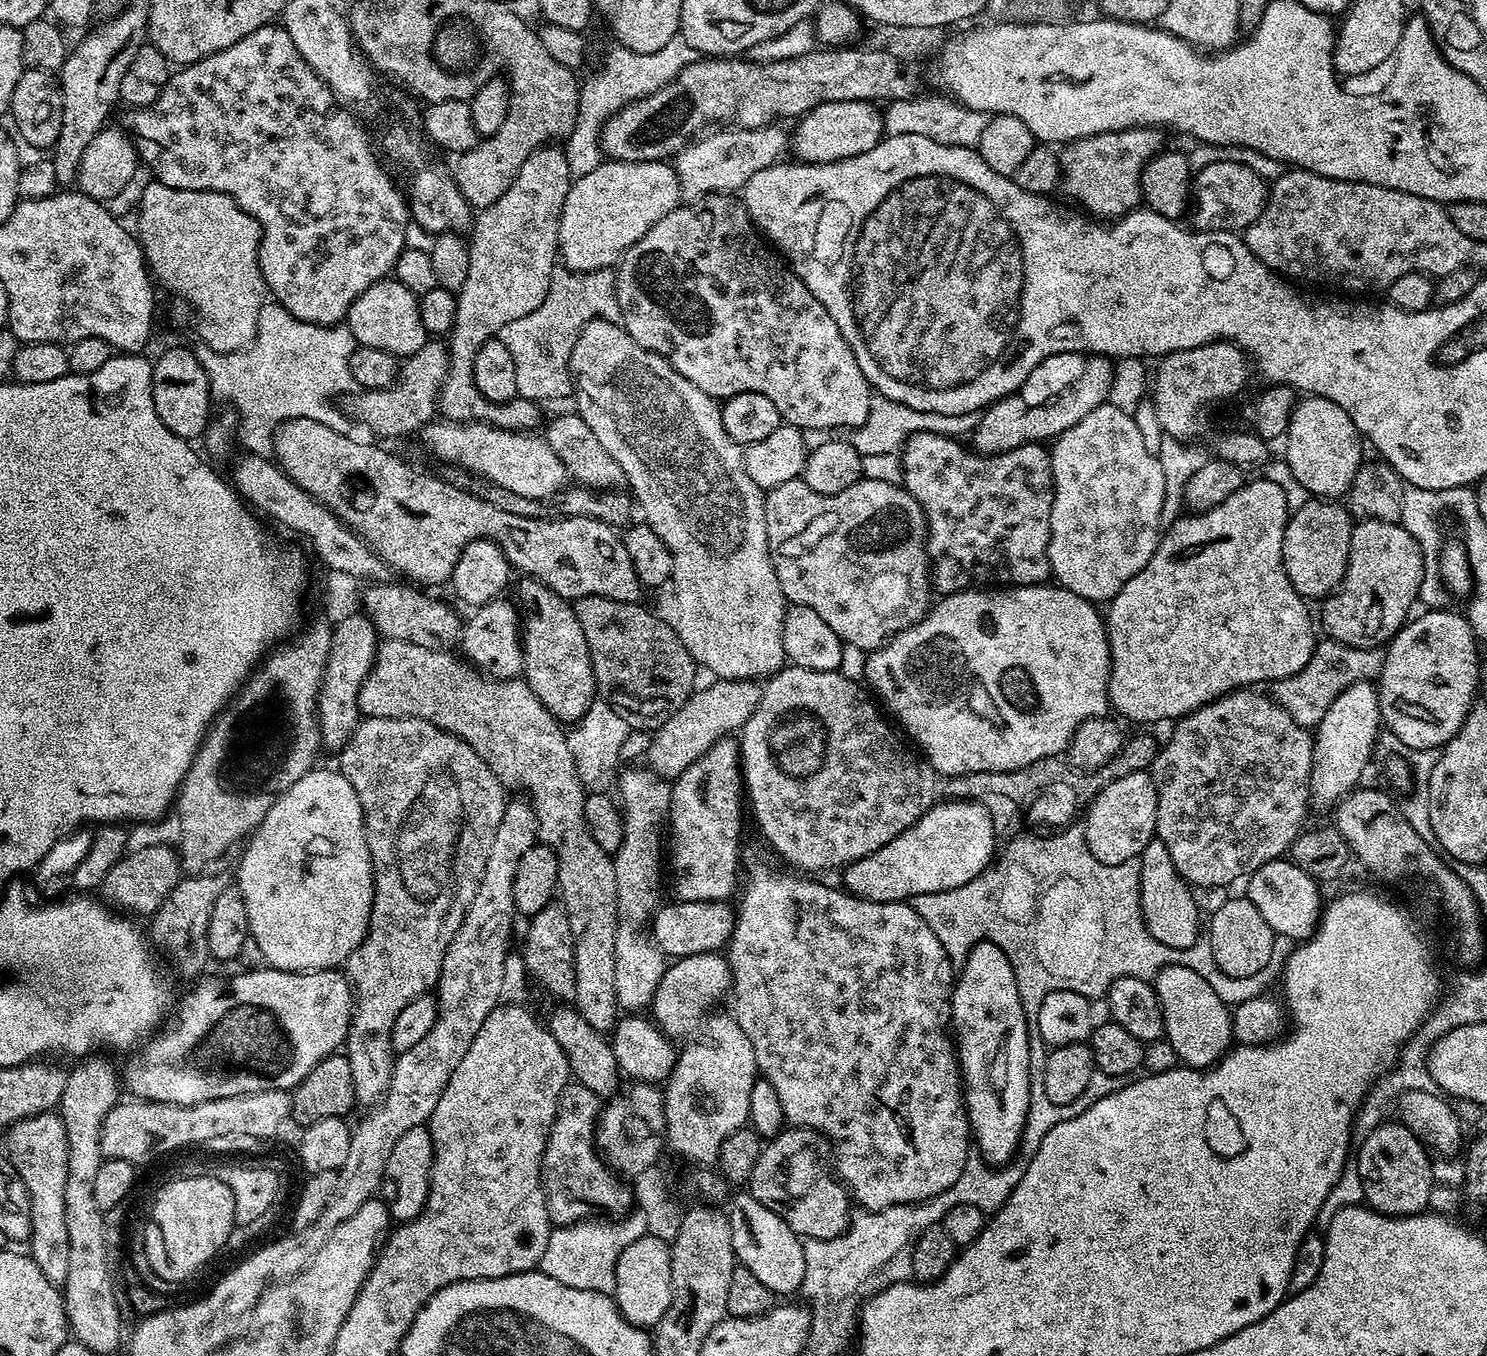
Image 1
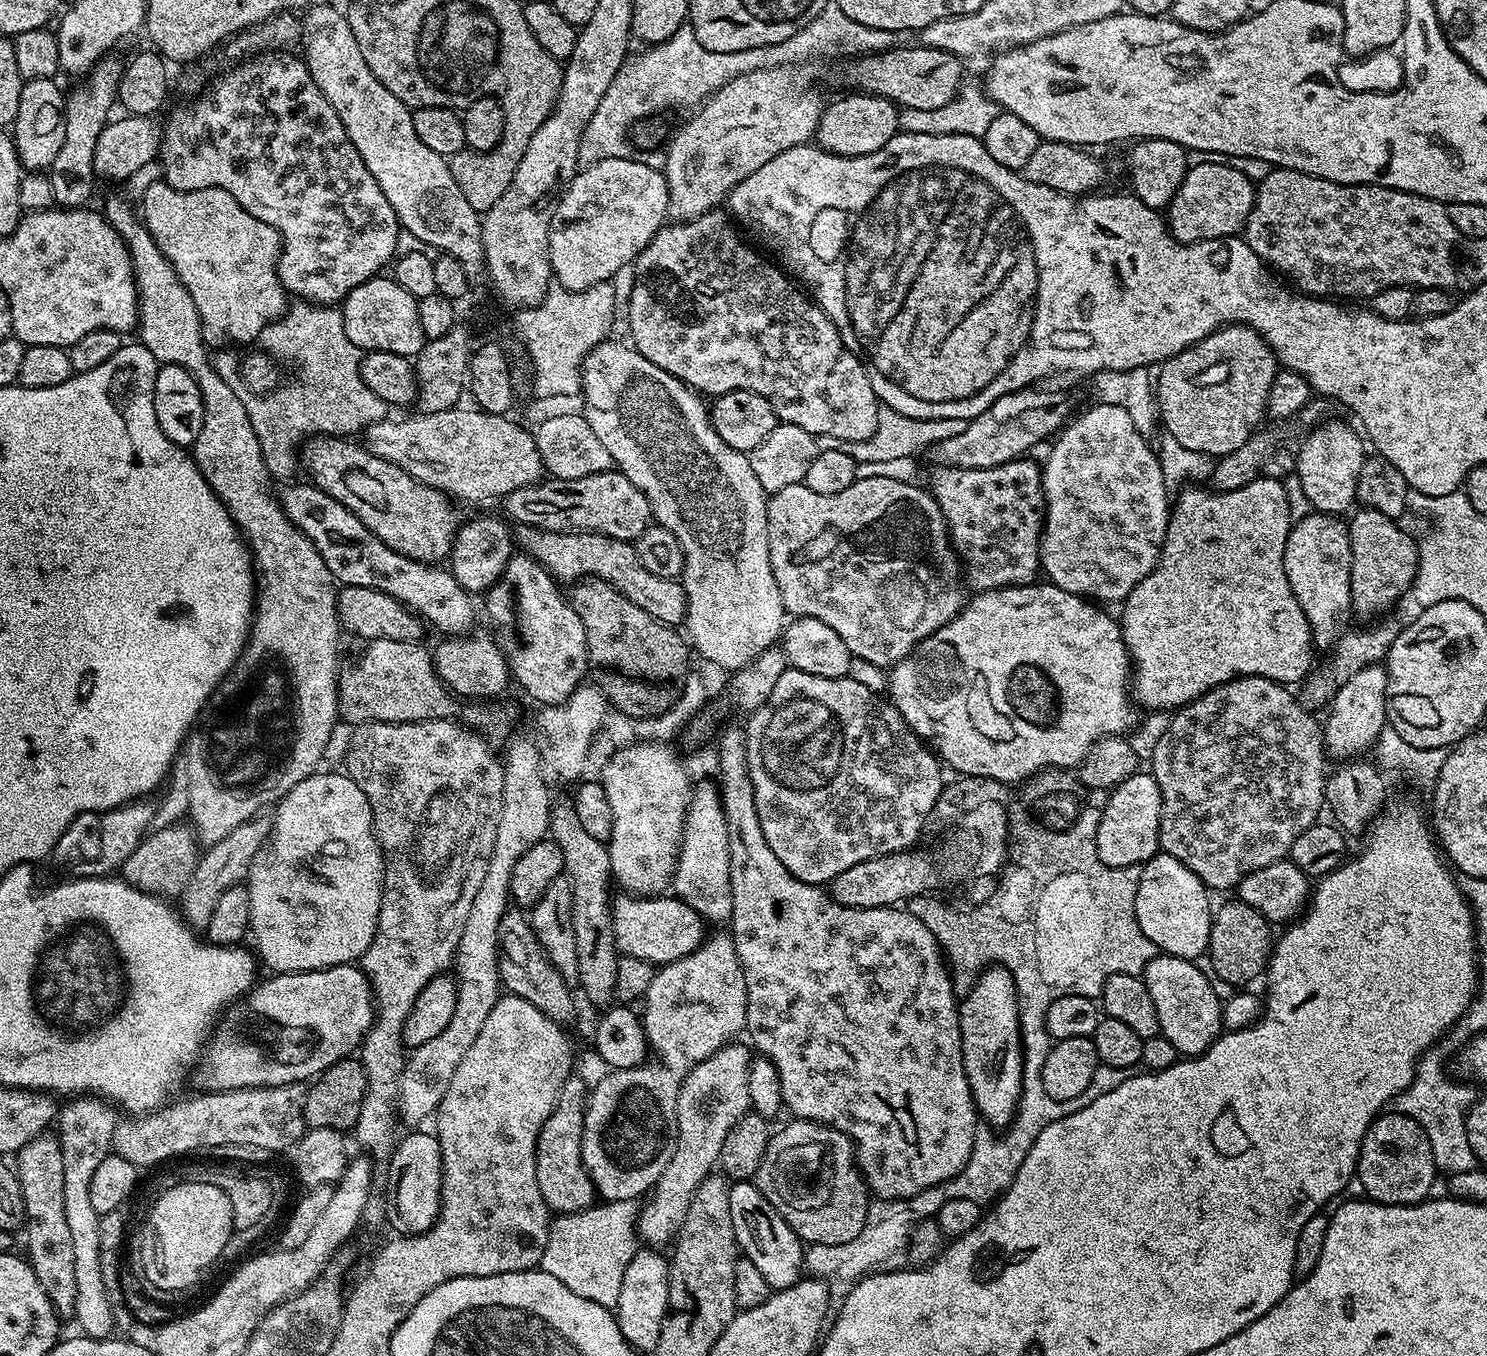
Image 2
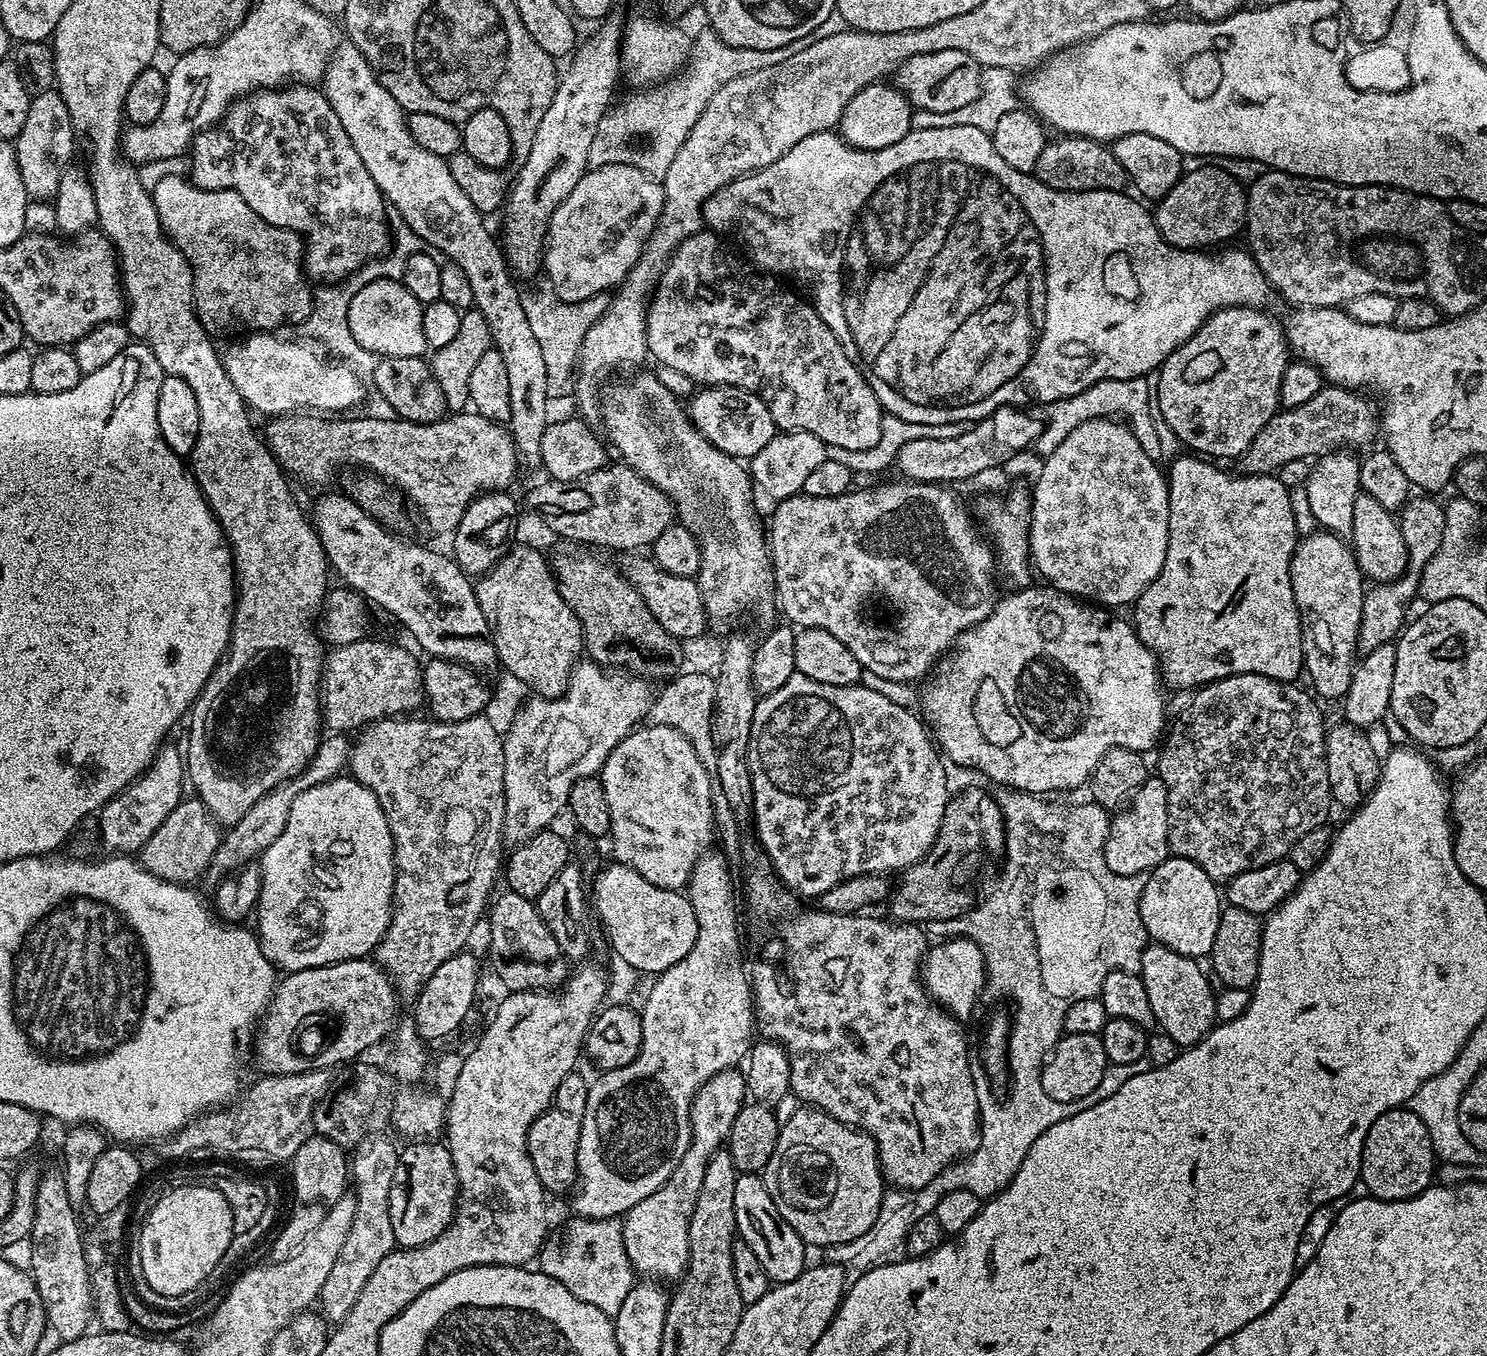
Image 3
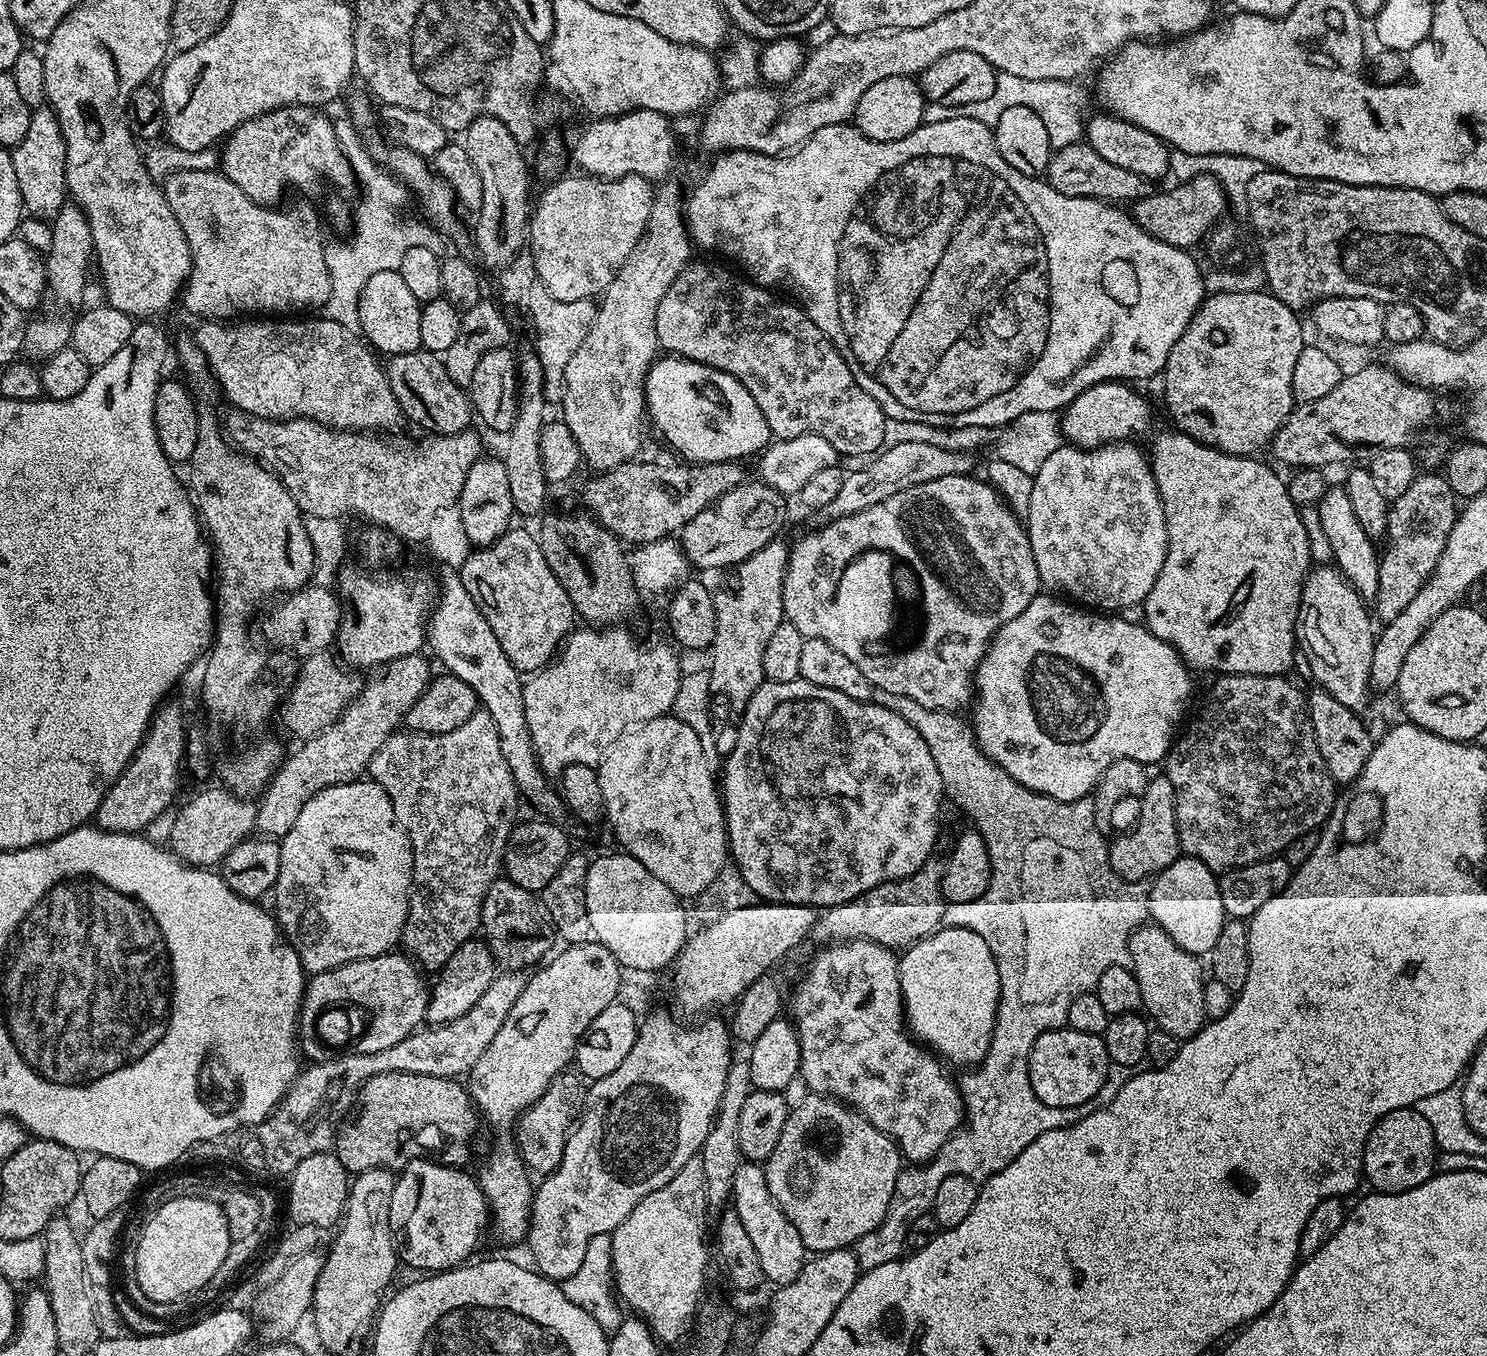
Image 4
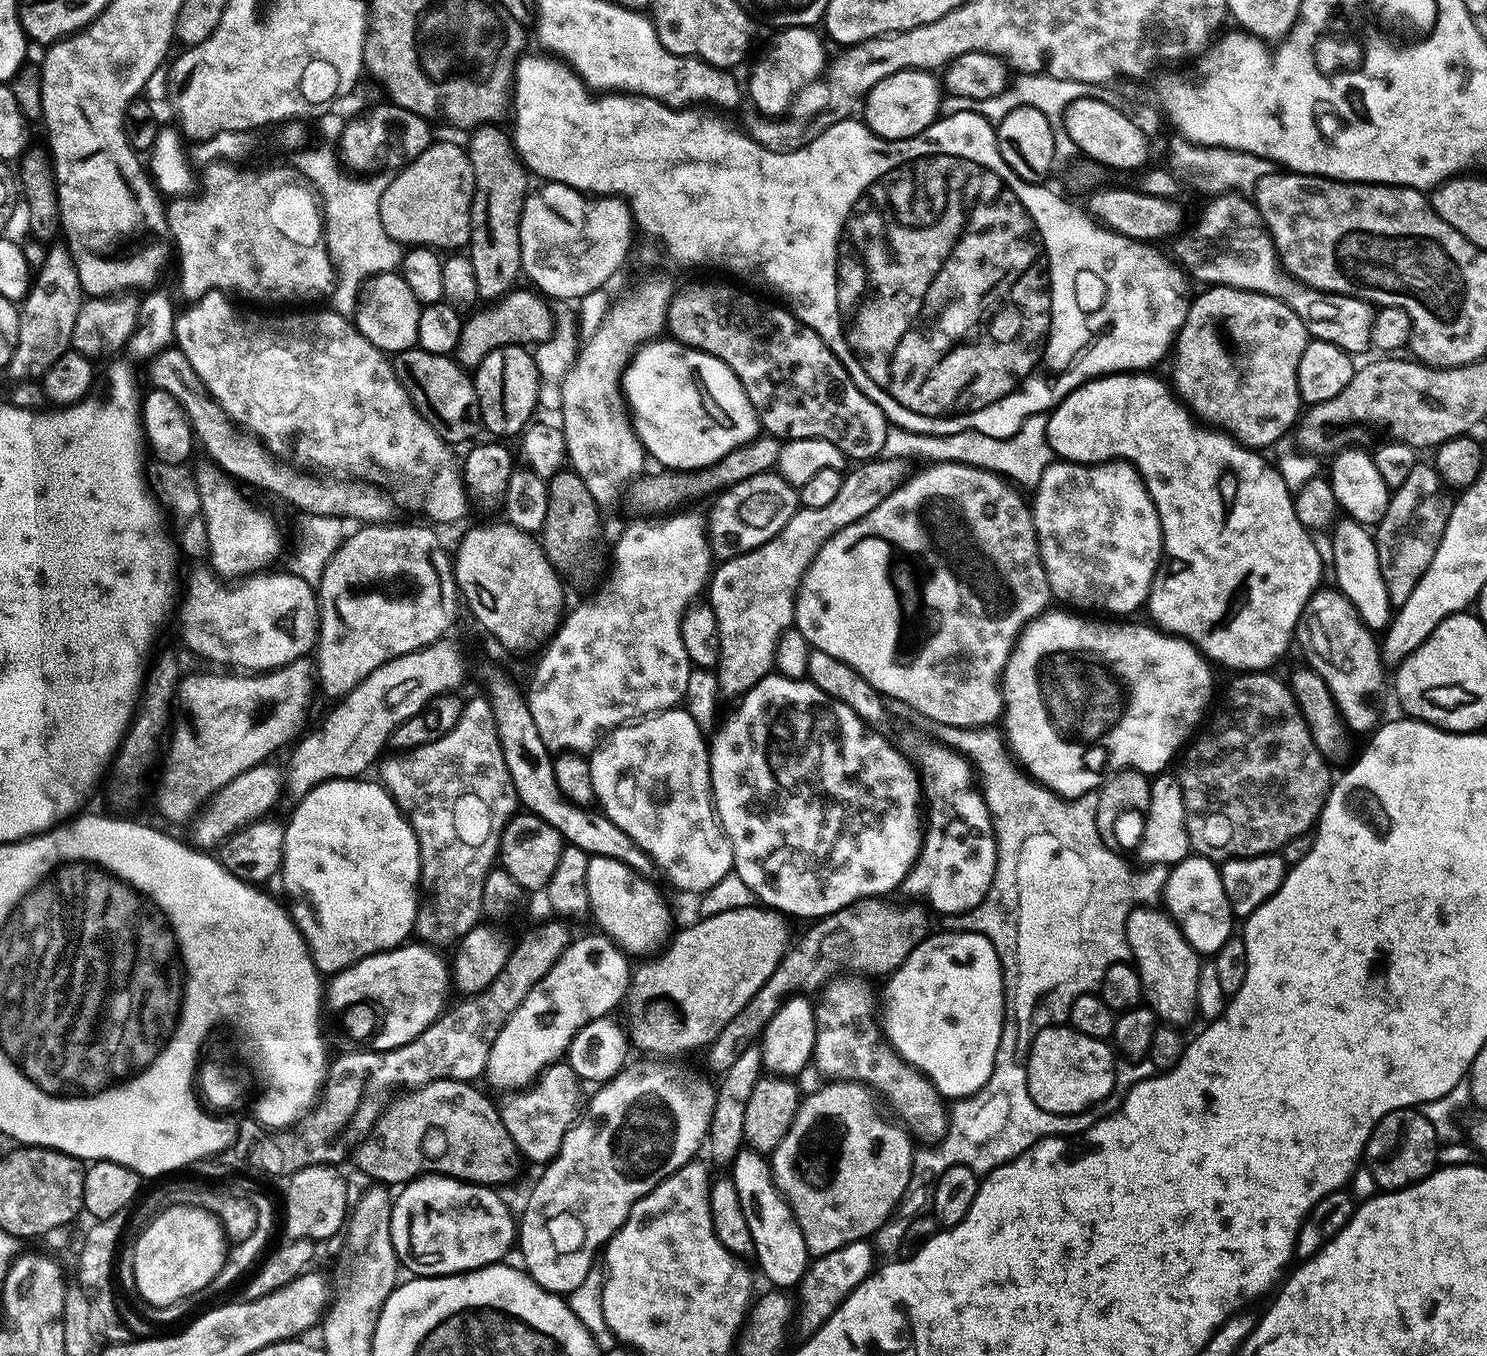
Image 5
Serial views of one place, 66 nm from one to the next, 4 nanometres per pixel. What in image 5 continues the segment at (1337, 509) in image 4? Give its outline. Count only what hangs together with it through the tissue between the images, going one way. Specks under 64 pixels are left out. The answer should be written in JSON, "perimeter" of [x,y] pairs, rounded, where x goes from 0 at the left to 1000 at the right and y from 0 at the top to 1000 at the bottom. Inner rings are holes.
{"perimeter":[[[901,382],[895,387],[896,392],[896,413],[894,410],[894,422],[898,424],[898,433],[913,450],[916,459],[921,464],[930,465],[933,462],[933,458],[937,454],[937,449],[932,438],[932,429],[929,429],[929,420],[927,417],[927,406],[925,395],[918,387],[912,383]]]}

